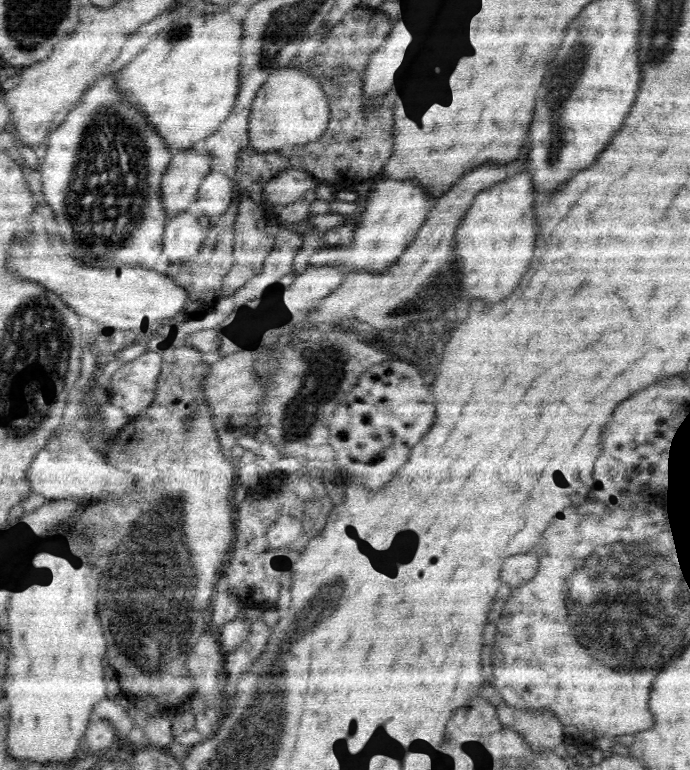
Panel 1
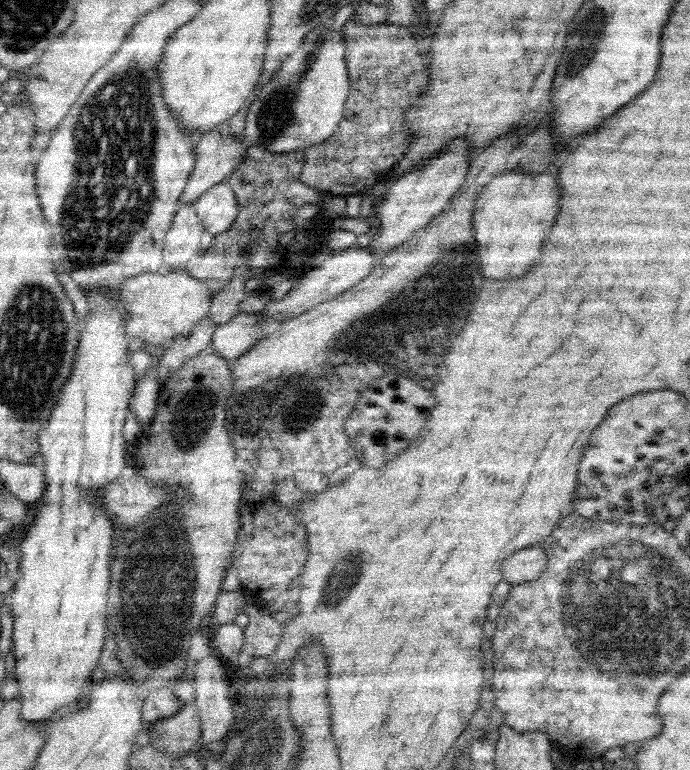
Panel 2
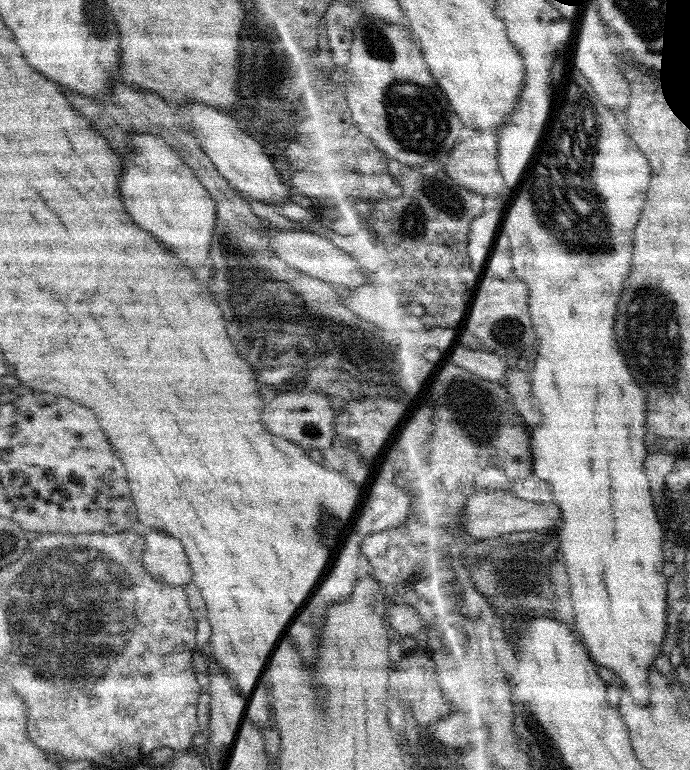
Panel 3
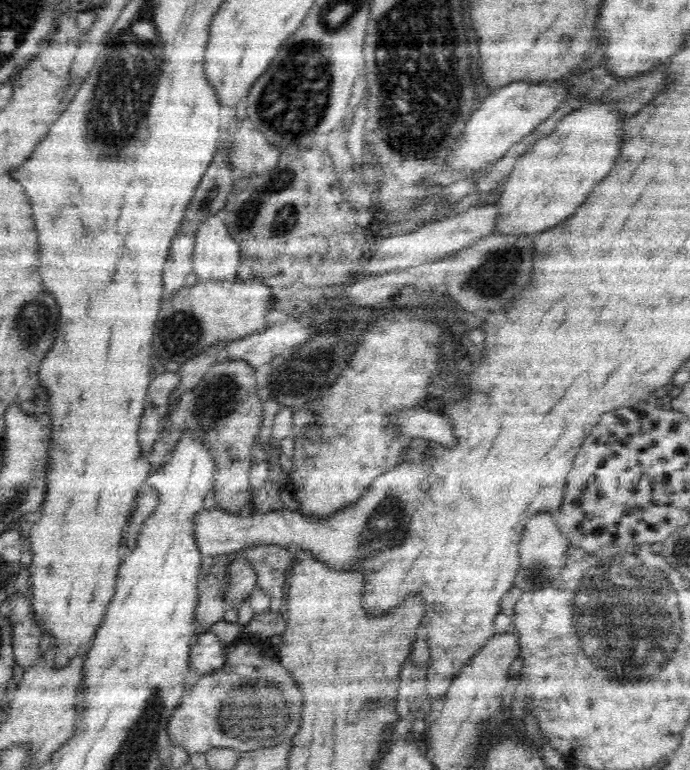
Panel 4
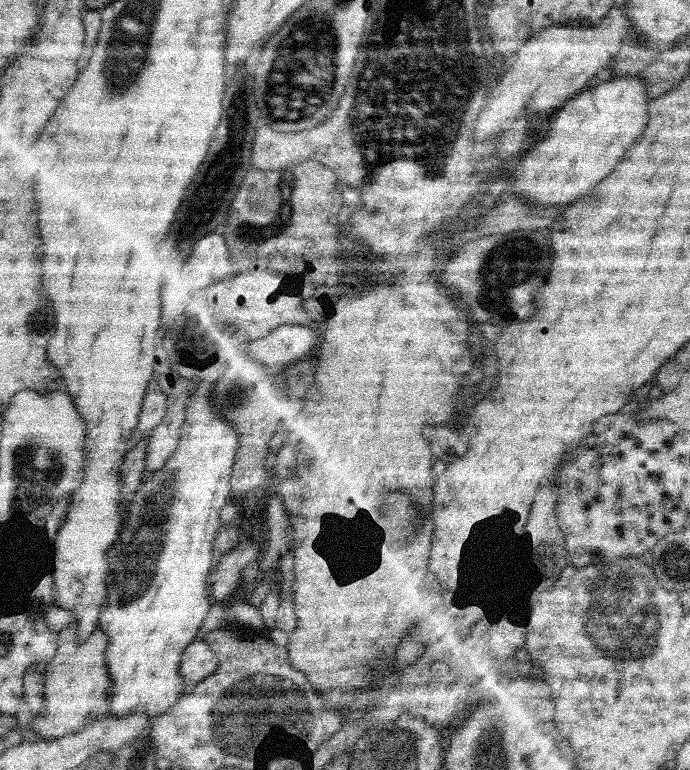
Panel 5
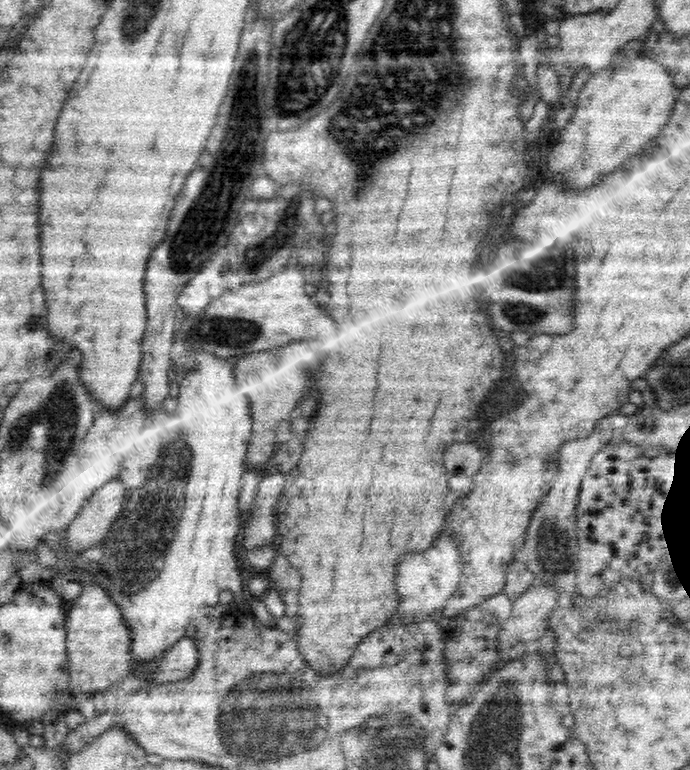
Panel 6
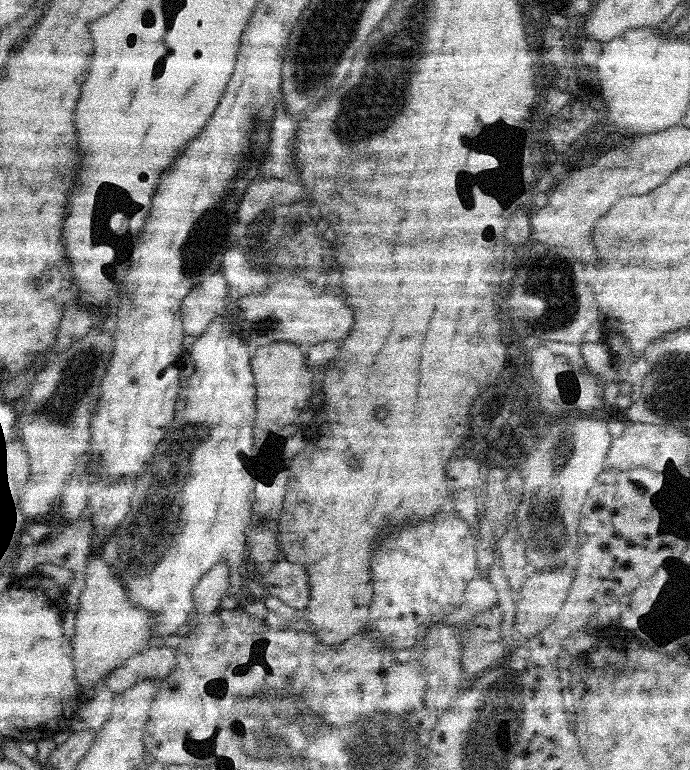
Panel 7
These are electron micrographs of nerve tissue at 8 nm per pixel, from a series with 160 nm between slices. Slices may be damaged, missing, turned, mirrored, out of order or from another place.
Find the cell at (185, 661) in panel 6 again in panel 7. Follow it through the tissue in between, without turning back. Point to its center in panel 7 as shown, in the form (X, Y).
(152, 663)

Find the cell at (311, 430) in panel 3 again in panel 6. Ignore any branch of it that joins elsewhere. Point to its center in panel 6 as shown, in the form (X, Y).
(462, 460)

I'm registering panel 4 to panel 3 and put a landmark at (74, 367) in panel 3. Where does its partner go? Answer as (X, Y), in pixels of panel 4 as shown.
(620, 369)

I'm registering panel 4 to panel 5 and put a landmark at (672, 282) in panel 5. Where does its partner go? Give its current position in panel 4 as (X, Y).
(676, 286)

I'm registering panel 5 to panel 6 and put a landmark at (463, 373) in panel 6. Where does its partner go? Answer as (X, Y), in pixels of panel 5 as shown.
(455, 371)

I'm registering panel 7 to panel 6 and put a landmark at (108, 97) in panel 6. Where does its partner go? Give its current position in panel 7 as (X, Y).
(112, 95)

